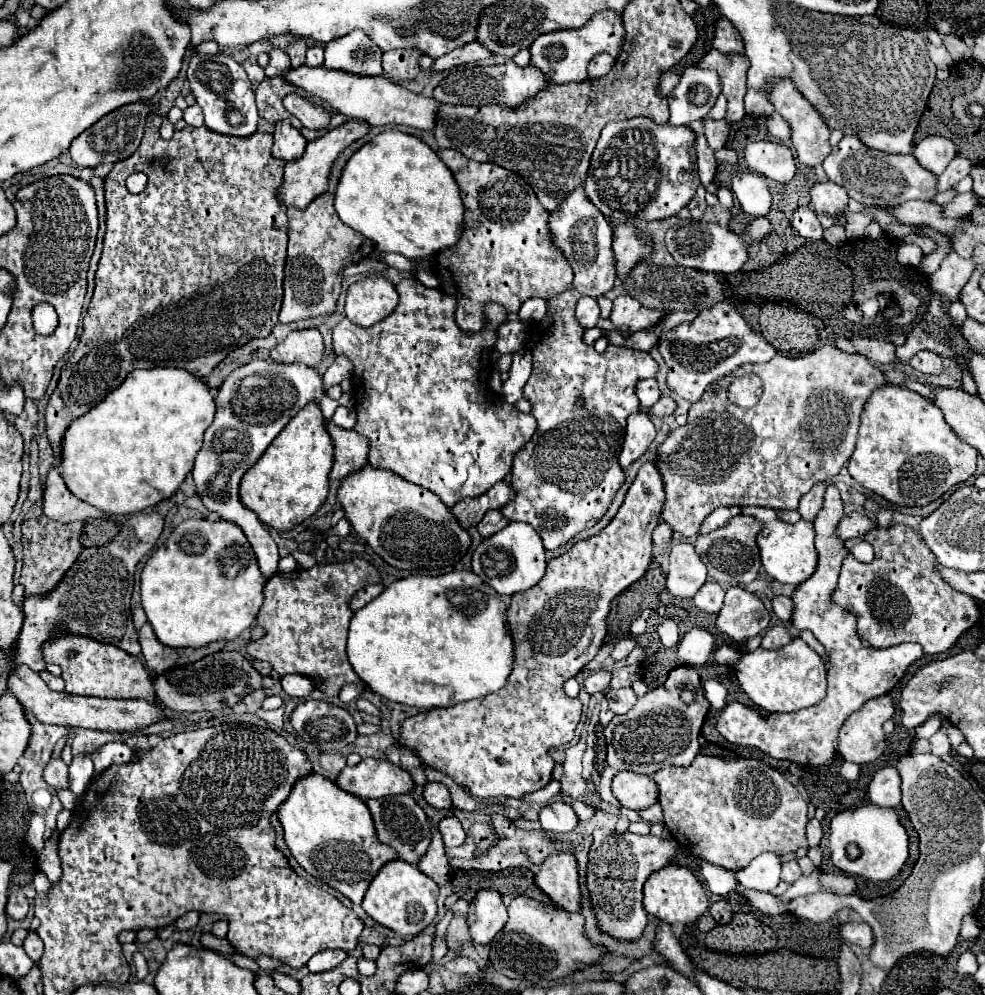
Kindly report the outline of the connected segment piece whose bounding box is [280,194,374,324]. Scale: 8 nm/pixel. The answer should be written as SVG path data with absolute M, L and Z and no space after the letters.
M322 194L306 210L288 210L288 258L284 276L284 302L280 322L296 322L318 314L332 314L342 290L340 270L366 258L372 244L350 226L344 226L332 206L334 194Z

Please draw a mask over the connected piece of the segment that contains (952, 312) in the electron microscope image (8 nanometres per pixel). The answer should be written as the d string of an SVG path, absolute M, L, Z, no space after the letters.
M960 300L953 302L949 308L949 315L954 325L962 326L967 318L966 310Z

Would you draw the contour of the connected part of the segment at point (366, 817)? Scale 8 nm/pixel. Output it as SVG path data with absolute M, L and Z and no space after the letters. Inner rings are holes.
M322 774L300 778L290 798L278 808L284 840L298 864L314 878L342 892L352 904L362 904L372 878L398 854L378 840L374 820L364 800L340 790Z

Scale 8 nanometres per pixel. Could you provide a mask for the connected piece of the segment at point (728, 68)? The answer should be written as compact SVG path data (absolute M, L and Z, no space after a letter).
M710 50L698 64L700 68L710 68L720 74L722 80L722 94L728 100L726 122L742 120L742 98L748 90L746 86L746 72L748 72L748 58L744 54L720 54L718 50Z

